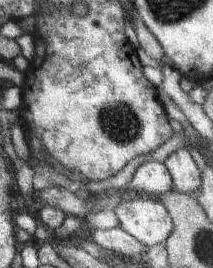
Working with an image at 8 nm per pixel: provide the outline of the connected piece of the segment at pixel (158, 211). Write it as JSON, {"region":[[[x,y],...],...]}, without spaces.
{"region":[[[141,196],[117,204],[113,209],[119,221],[119,227],[124,232],[138,239],[145,247],[157,246],[165,243],[172,230],[172,218],[166,207],[158,198],[152,196]]]}

